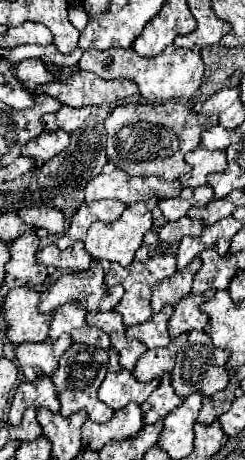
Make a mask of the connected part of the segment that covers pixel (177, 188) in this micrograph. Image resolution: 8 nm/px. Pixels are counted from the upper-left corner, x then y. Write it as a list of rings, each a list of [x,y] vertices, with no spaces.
[[[112,170],[110,174],[98,174],[92,178],[84,192],[86,202],[94,200],[118,200],[126,206],[132,202],[146,202],[150,198],[174,198],[182,192],[182,184],[168,182],[158,176],[128,176],[124,170]]]

